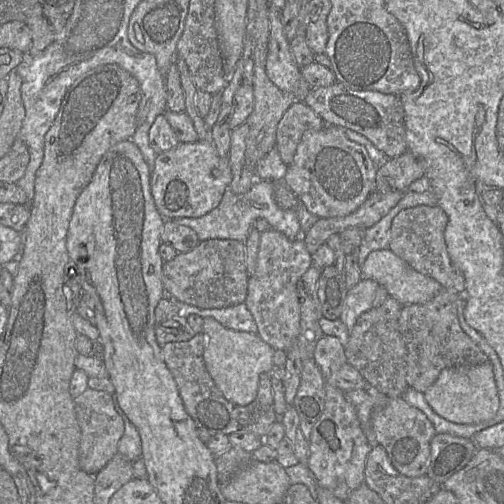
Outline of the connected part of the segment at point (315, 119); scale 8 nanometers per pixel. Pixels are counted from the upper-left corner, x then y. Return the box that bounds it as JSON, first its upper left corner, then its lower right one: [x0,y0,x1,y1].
[276,101,327,166]

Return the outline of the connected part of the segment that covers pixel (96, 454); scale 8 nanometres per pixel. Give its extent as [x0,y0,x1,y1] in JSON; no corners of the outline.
[74,388,124,476]

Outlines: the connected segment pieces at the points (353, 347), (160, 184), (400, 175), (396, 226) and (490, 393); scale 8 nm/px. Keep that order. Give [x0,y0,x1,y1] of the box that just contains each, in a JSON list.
[[345,296,410,398],[150,140,231,220],[375,151,425,193],[388,205,465,292],[425,361,500,424]]

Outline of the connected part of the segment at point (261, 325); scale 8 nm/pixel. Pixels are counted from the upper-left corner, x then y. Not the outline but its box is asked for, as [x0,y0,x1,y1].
[244,229,312,352]

